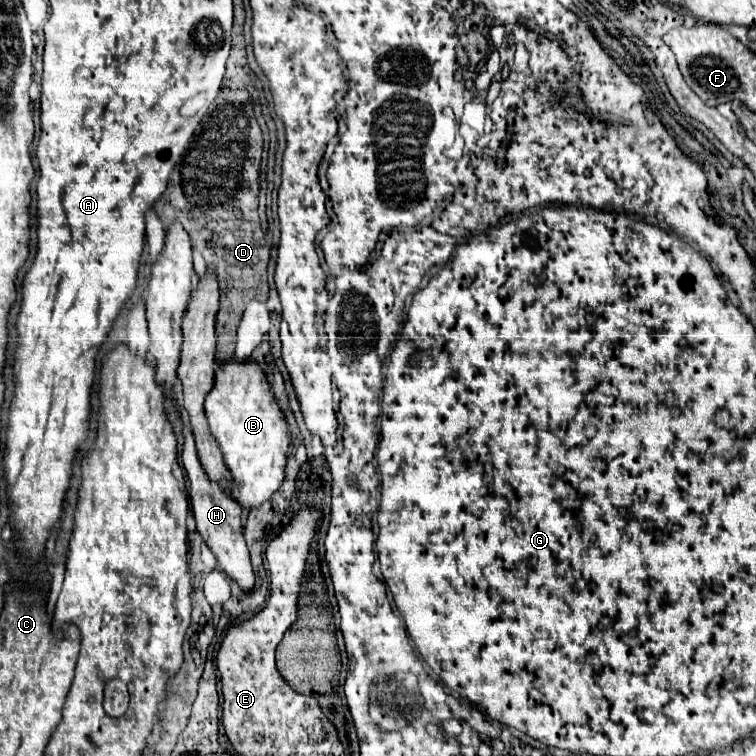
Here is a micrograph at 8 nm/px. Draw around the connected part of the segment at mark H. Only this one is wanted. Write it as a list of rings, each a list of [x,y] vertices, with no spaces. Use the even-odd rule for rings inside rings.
[[[184,430],[184,450],[182,450],[182,464],[190,480],[190,506],[196,520],[196,530],[206,542],[206,546],[212,550],[212,554],[218,560],[218,566],[244,590],[252,592],[254,588],[254,570],[250,564],[250,554],[242,536],[242,524],[240,524],[240,504],[232,500],[230,494],[226,494],[216,482],[212,482],[206,472],[200,466],[194,436]]]

